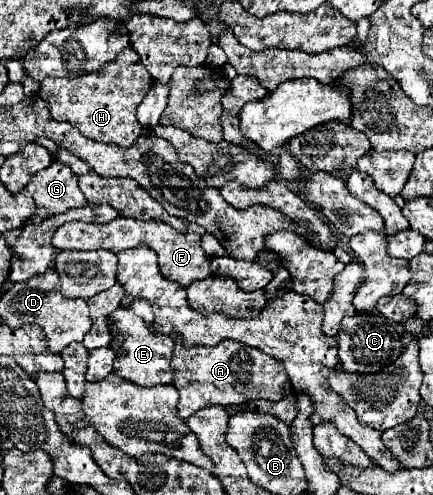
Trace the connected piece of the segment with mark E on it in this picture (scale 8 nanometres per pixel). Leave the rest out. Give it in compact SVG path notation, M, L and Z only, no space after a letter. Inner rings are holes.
M118 308L118 310L110 312L106 316L106 322L108 322L110 328L114 328L116 334L120 334L124 338L122 344L116 344L114 338L112 338L114 352L122 350L122 354L116 354L114 368L112 368L114 374L118 374L120 378L130 380L130 382L134 382L134 384L145 388L173 383L174 370L170 368L170 358L172 358L174 342L172 342L170 336L148 332L148 328L142 322L142 318L138 314L134 314L134 312L126 310L126 308ZM148 376L152 376L152 378L148 378Z

